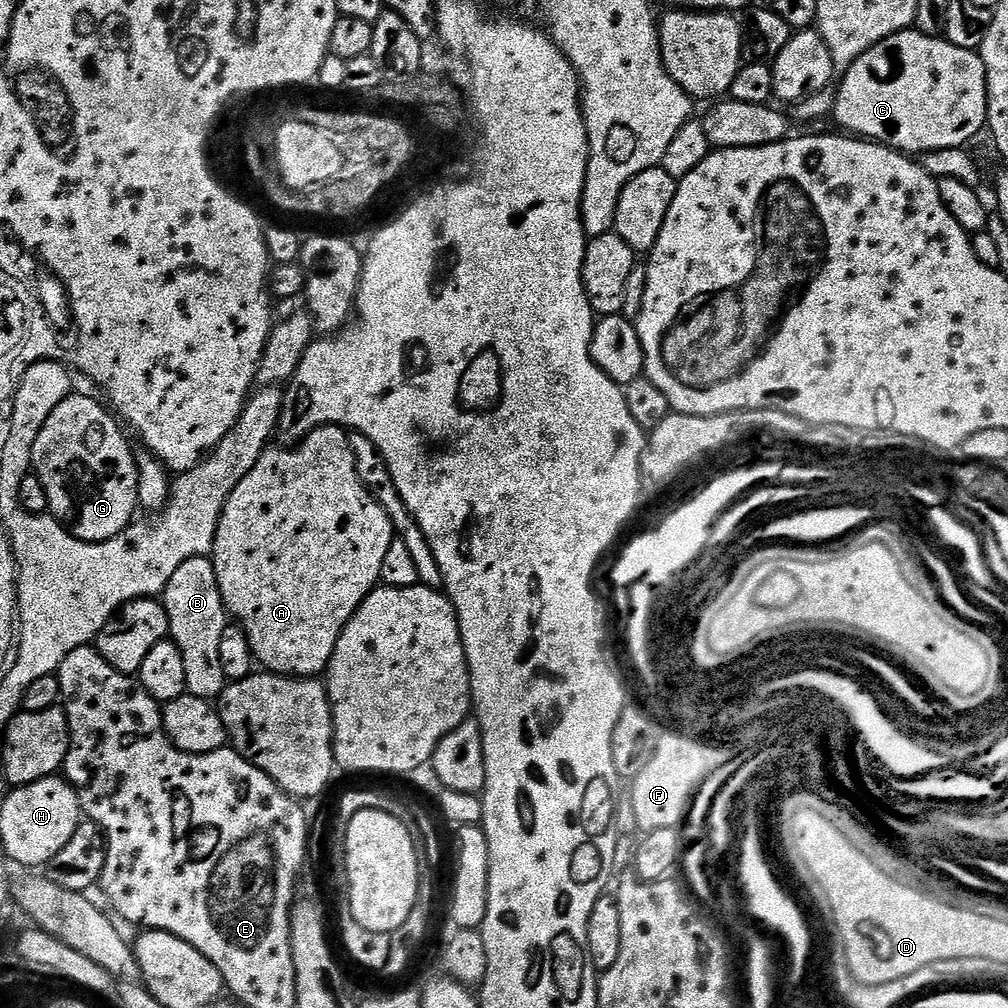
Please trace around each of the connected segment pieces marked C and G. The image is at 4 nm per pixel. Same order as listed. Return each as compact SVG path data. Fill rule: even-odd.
M915 30L899 32L866 50L866 54L857 58L849 68L843 69L839 80L840 89L834 92L831 119L836 119L845 133L885 144L897 152L923 154L963 148L971 145L971 140L980 131L985 131L988 122L986 66L979 51L954 46L947 38L927 36Z
M79 394L66 397L55 406L42 430L38 431L38 438L32 447L32 467L34 475L42 478L42 486L46 486L48 512L73 536L91 544L121 535L124 529L133 523L135 516L132 515L138 512L140 502L136 452L128 445L128 440L124 437L125 429L118 423L117 417L103 403L101 404Z

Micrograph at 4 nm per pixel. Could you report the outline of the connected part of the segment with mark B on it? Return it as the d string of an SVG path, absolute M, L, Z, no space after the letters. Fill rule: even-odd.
M198 556L182 562L163 590L162 603L167 612L169 637L182 651L185 691L206 701L217 699L228 684L219 658L222 631L228 627L228 611L211 557Z

